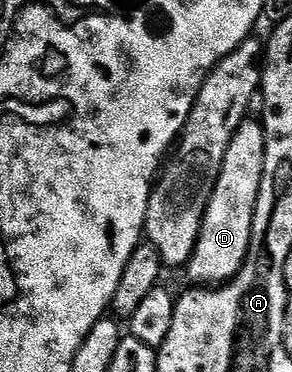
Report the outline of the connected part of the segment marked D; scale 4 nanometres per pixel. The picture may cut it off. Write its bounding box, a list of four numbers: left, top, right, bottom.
[187,120,265,284]

